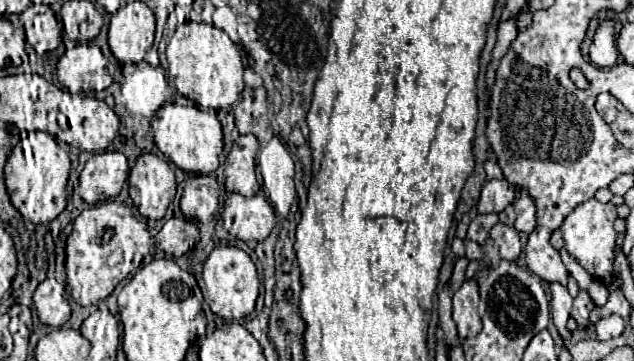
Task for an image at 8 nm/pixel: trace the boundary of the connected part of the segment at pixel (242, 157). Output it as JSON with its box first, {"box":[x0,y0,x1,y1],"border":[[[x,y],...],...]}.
{"box":[224,134,260,196],"border":[[[252,134],[238,136],[224,164],[225,188],[242,196],[254,196],[260,192],[260,184],[254,172],[254,158],[258,152],[258,140]]]}

